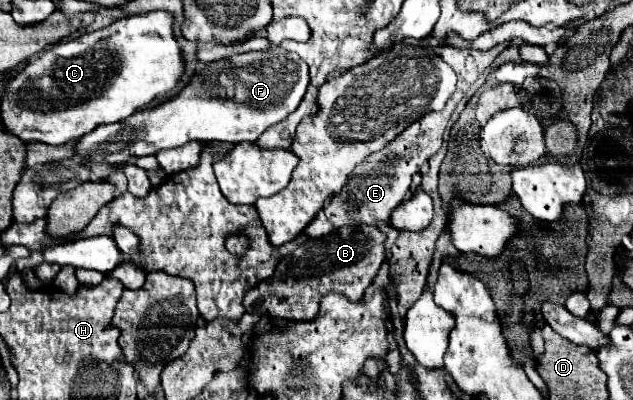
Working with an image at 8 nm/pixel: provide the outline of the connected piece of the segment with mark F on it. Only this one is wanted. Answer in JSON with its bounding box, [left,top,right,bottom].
[76,47,310,163]

